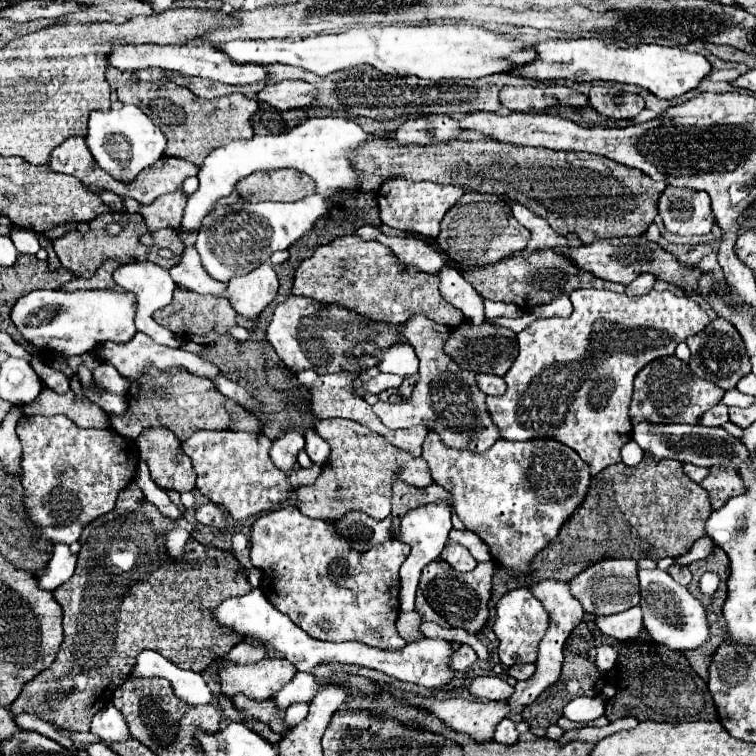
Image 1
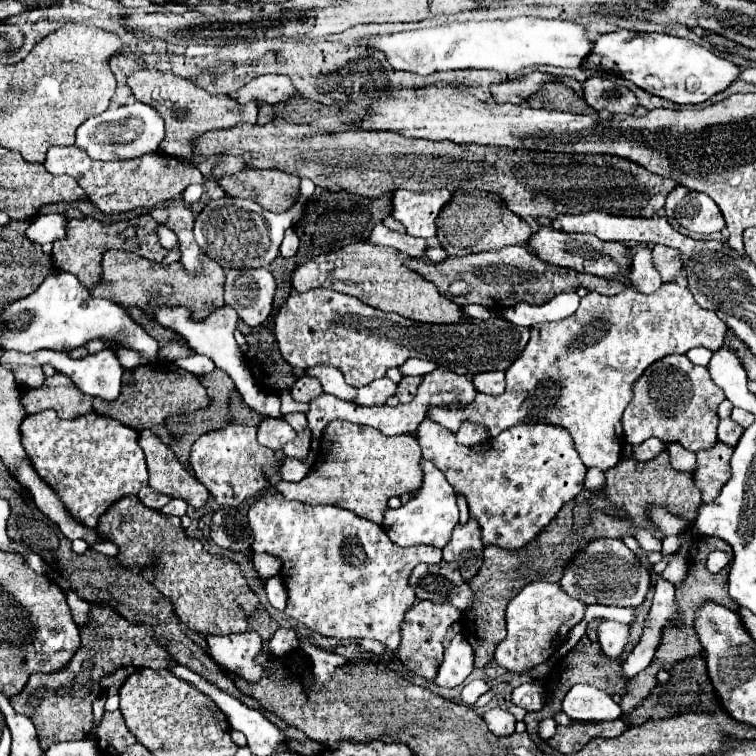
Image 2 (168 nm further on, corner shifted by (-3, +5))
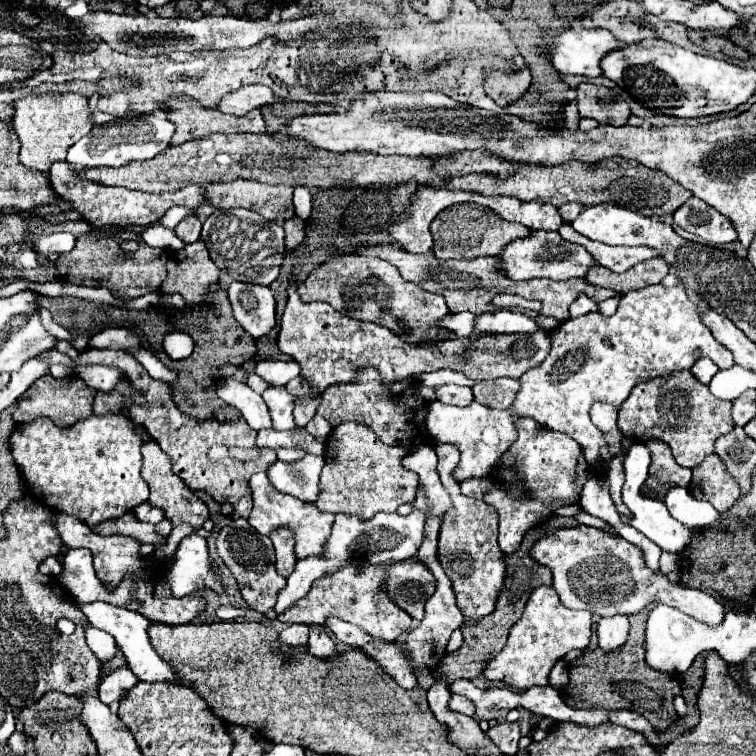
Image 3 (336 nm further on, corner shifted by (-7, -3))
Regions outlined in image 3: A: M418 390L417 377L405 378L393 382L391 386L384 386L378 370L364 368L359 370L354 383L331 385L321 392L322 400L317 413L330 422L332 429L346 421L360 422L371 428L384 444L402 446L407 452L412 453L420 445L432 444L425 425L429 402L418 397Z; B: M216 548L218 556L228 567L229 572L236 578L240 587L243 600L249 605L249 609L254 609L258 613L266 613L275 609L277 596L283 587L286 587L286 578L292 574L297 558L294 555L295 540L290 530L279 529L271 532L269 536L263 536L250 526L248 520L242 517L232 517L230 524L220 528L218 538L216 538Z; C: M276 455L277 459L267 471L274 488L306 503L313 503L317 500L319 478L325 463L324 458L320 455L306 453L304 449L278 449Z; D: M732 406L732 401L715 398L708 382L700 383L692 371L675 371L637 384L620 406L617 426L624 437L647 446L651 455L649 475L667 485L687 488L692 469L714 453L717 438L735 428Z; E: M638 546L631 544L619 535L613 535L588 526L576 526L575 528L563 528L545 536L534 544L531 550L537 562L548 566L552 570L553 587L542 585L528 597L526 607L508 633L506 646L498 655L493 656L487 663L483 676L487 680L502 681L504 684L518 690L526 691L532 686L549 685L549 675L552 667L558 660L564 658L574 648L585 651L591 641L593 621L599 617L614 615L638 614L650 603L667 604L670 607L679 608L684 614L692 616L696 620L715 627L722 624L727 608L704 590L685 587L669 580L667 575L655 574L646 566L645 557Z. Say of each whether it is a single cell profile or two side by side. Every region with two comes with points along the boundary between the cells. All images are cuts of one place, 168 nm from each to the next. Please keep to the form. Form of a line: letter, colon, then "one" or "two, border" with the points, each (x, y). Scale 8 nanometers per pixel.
A: one
B: two, border (269, 536), (274, 551), (274, 569), (284, 579)
C: two, border (306, 453), (292, 461), (277, 459)
D: two, border (644, 442), (653, 439), (663, 441), (669, 447), (674, 459), (681, 465), (691, 469)
E: two, border (553, 586), (553, 590), (563, 605), (573, 609), (585, 609), (595, 618)

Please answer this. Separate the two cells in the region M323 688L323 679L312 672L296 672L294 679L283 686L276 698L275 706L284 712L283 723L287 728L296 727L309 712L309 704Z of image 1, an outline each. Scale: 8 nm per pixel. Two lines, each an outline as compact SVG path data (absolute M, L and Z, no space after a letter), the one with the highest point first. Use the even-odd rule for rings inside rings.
M296 672L294 679L290 683L283 686L276 698L274 698L275 706L279 711L286 712L290 705L304 702L310 703L318 695L318 691L323 688L323 679L319 678L312 672Z
M299 702L290 705L289 708L286 709L286 712L284 712L284 726L292 728L303 722L303 719L307 717L307 712L309 712L309 704L310 703Z

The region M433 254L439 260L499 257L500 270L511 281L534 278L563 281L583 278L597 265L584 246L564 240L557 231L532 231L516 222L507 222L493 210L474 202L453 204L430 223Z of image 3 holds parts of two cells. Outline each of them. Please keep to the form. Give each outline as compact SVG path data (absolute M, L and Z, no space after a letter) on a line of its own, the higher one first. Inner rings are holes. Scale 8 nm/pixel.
M474 202L453 204L442 210L430 223L433 254L439 260L499 257L510 242L527 238L533 231L516 222L507 222L493 210Z
M533 231L527 238L514 240L499 254L500 270L511 281L530 281L534 278L563 281L583 278L597 265L584 246L564 240L557 231Z

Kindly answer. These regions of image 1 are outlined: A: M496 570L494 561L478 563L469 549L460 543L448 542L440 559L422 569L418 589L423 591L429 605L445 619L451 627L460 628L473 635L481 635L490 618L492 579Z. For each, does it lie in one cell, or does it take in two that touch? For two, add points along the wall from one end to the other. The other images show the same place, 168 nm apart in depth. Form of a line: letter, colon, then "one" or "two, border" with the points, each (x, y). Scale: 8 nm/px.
A: two, border (440, 559), (444, 559), (459, 571), (468, 571), (477, 562)

